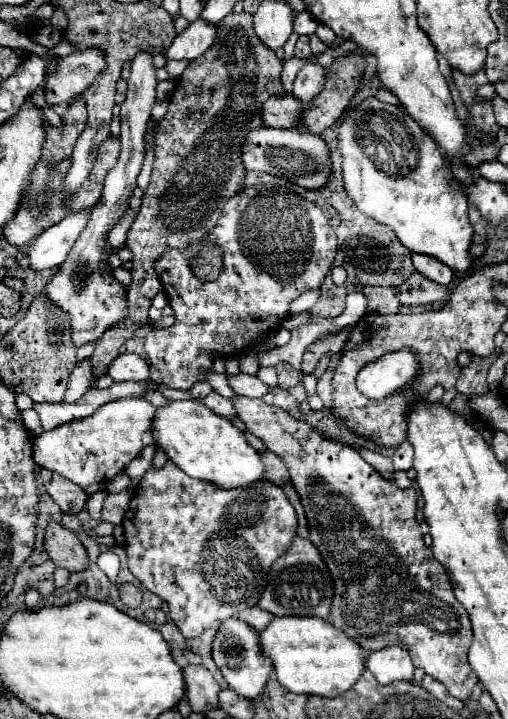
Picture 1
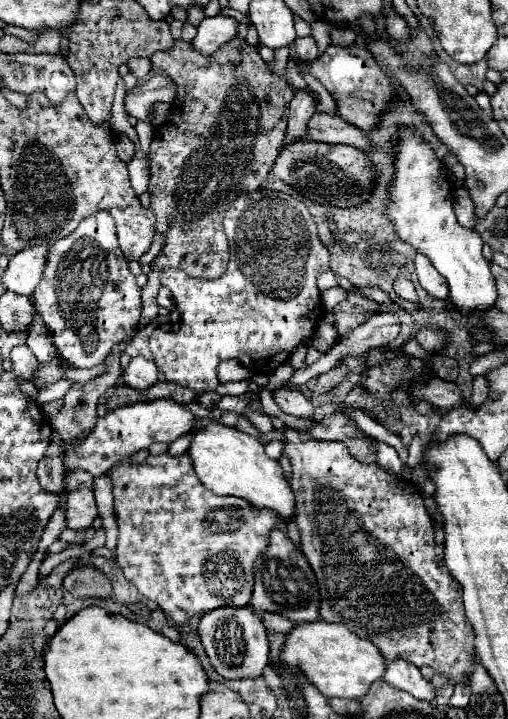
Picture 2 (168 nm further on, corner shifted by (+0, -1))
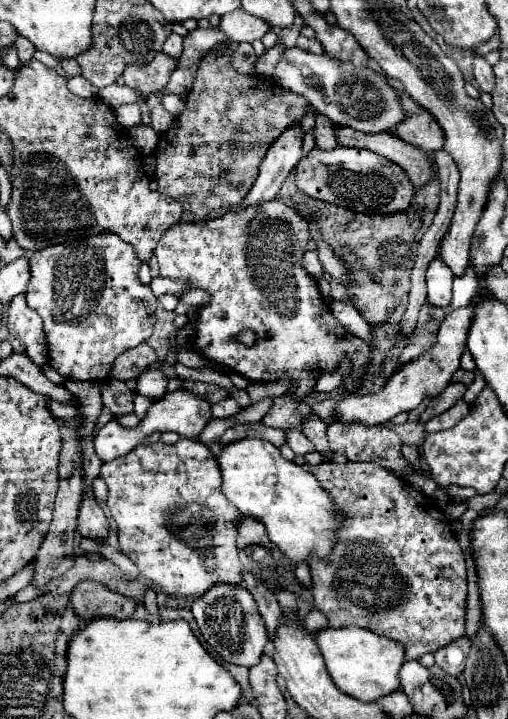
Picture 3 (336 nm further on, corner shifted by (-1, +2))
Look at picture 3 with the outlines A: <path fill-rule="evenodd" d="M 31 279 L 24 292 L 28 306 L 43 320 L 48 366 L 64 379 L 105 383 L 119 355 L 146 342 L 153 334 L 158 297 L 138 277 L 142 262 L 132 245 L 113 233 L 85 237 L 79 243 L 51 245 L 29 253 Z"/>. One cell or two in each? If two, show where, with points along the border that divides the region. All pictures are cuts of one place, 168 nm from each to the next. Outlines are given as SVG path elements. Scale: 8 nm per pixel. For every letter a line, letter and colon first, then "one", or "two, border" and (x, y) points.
A: one

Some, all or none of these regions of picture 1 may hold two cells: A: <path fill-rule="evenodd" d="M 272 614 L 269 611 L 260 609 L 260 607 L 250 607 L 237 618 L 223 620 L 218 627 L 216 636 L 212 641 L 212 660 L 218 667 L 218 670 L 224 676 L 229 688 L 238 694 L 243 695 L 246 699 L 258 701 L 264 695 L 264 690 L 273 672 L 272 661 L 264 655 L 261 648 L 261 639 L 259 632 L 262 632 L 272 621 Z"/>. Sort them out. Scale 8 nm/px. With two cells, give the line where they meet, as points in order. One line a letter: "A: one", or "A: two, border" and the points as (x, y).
A: two, border (238, 618), (245, 620), (258, 632)

